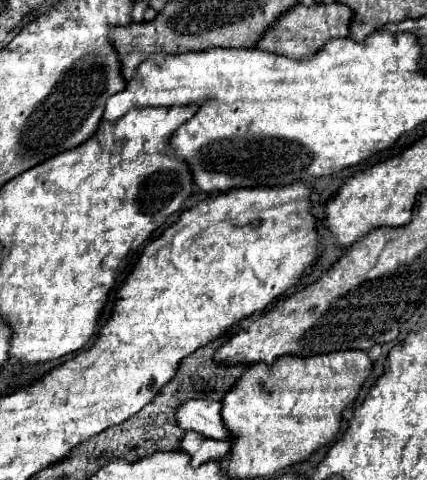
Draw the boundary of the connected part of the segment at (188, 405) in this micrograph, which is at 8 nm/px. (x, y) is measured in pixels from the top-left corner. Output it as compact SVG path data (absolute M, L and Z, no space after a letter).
M188 400L176 410L176 424L182 430L194 430L206 438L228 440L230 434L224 430L220 420L220 402L214 400Z

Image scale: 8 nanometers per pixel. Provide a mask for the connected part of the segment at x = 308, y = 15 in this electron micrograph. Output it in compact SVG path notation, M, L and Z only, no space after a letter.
M340 2L318 4L318 6L300 6L296 4L288 12L284 12L266 34L256 42L256 48L286 54L290 58L306 58L320 50L332 38L348 36L348 24L352 20L352 10Z

